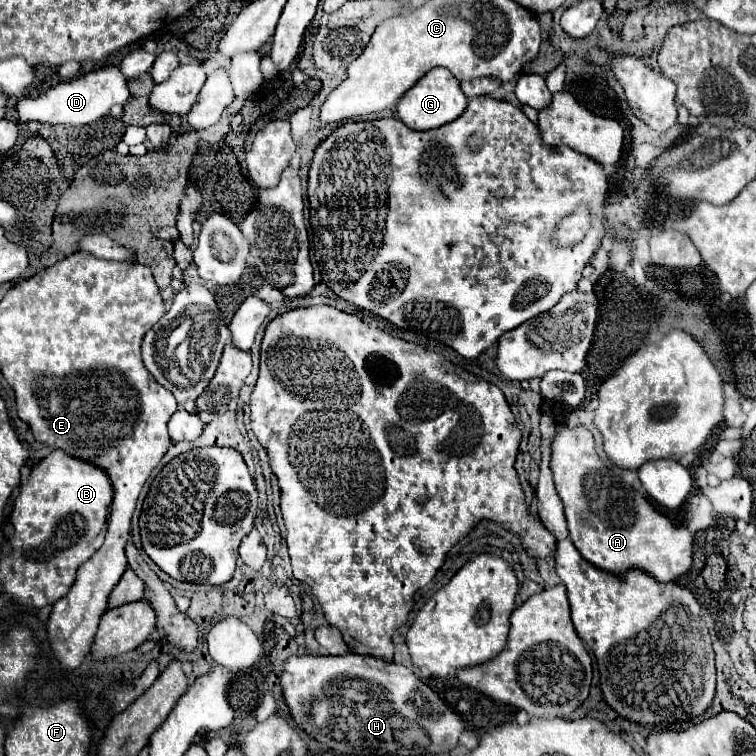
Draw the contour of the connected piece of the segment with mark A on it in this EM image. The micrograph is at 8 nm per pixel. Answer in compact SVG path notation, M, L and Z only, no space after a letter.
M559 428L551 450L551 470L565 504L569 534L587 562L615 576L641 570L663 584L675 582L689 572L695 534L684 525L675 526L637 490L623 488L621 478L599 460L593 434L587 428Z

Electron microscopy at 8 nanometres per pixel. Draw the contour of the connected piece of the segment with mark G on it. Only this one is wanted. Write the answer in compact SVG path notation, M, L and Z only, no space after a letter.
M435 68L427 72L427 76L423 76L423 80L419 80L419 84L415 84L415 88L411 88L411 92L403 96L403 100L399 100L397 114L411 130L433 130L459 118L465 108L467 96L463 96L463 90L455 76L451 76L451 72L447 72L445 68Z

